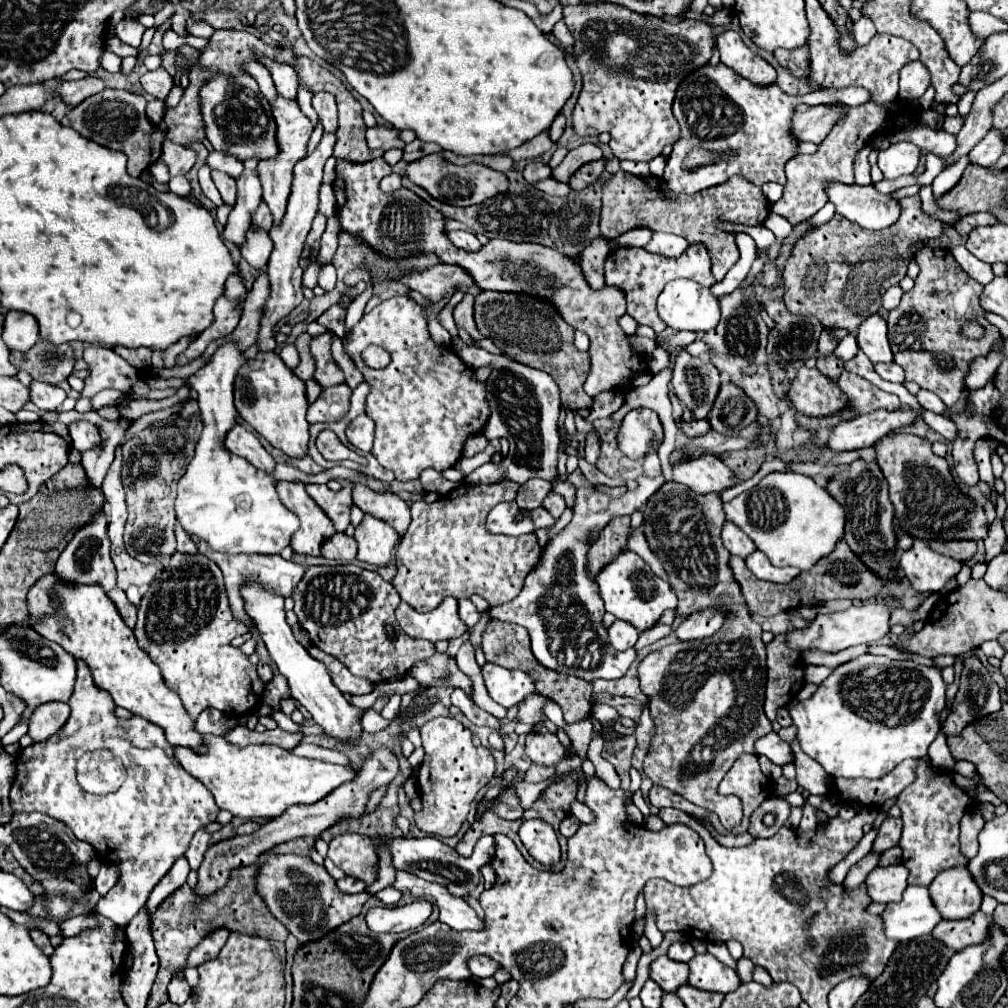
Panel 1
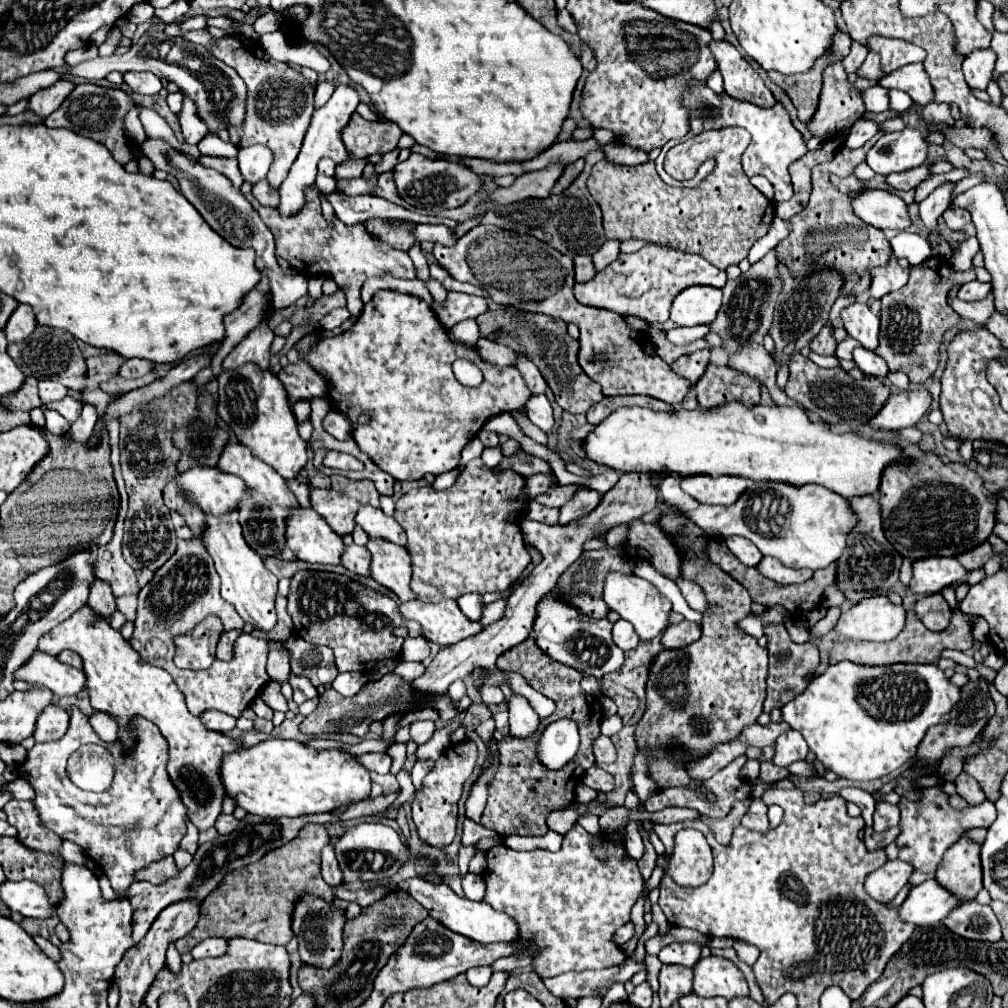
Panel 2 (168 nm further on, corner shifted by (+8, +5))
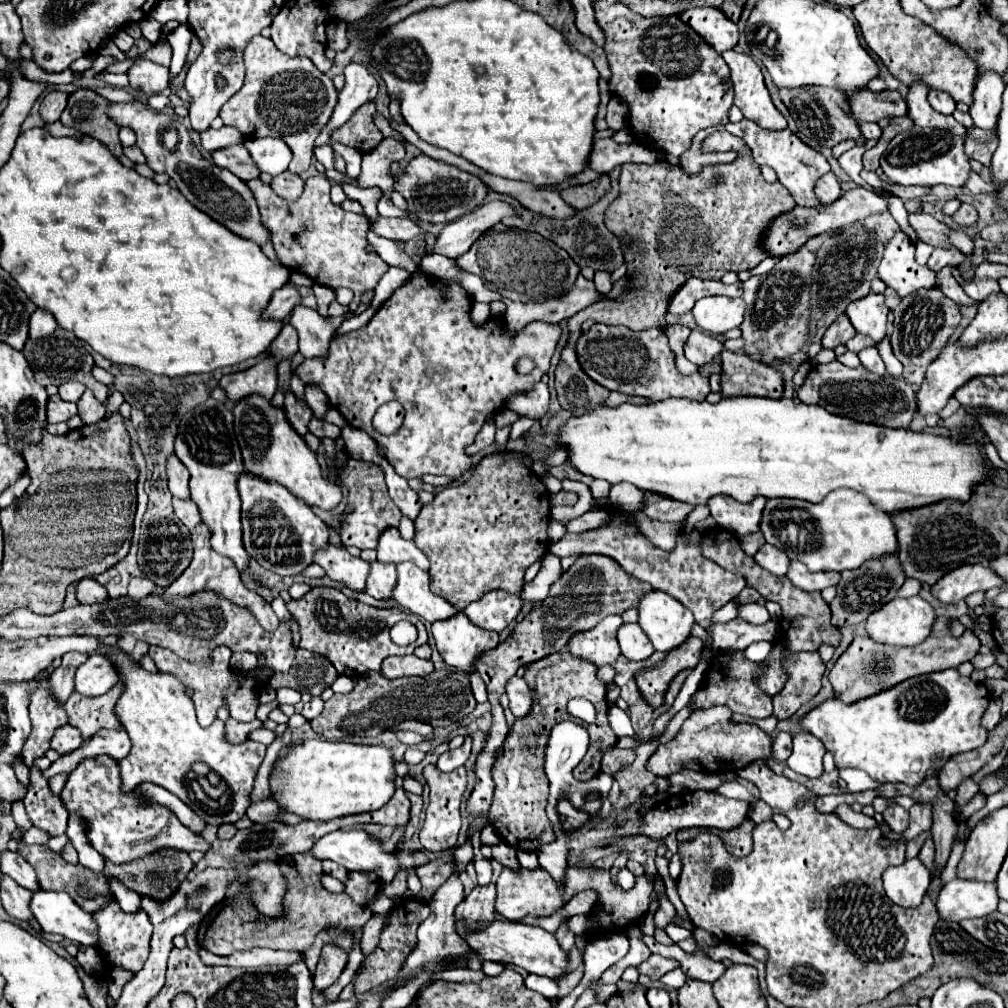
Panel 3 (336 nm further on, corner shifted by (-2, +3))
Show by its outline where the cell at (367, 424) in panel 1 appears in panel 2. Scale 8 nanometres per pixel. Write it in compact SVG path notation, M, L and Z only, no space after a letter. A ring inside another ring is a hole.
M330 411L326 417L324 417L324 421L322 421L322 425L324 425L324 429L332 435L332 437L336 437L336 439L350 439L352 435L350 435L350 421L348 419L344 419L344 415L338 415L338 411Z

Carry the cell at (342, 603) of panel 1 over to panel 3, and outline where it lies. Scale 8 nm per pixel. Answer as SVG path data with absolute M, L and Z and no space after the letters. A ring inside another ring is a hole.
M314 587L302 599L292 599L288 611L300 625L300 647L310 649L314 653L322 653L332 661L336 671L346 677L362 677L368 671L378 671L382 661L390 655L410 655L416 647L428 641L428 633L420 617L414 613L404 613L400 609L376 609L362 601L348 599L340 589L334 587ZM398 621L410 621L418 627L418 639L408 647L398 647L390 639L390 627Z

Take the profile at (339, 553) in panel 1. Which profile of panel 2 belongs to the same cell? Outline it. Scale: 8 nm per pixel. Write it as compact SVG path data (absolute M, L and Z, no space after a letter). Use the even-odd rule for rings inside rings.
M350 545L346 547L346 555L342 555L342 565L360 577L370 577L370 563L372 557L366 547Z

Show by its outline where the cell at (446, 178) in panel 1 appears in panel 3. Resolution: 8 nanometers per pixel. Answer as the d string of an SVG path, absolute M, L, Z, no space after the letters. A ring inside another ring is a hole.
M428 155L414 157L408 163L406 171L398 177L394 189L408 201L410 211L414 211L420 221L430 221L430 223L448 223L470 213L474 207L478 207L484 201L488 193L488 187L478 177L460 171L458 167L448 165L444 161L436 161Z

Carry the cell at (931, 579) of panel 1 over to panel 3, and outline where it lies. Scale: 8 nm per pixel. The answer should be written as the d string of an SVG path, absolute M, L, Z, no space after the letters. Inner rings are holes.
M962 565L952 573L946 573L930 587L930 593L942 603L958 603L974 591L988 591L1000 587L1004 581L984 565Z

